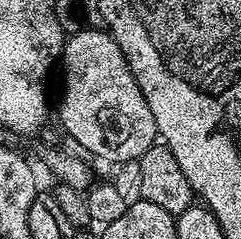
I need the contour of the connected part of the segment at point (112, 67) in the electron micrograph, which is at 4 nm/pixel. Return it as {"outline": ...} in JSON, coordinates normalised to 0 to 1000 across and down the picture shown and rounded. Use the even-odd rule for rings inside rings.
{"outline":[[[340,117],[320,142],[290,142],[266,163],[249,238],[253,310],[270,322],[270,397],[253,410],[266,556],[344,603],[390,665],[402,657],[436,678],[564,682],[593,636],[610,636],[656,590],[660,565],[643,485],[627,485],[627,452],[610,452],[610,418],[465,142],[448,121]]]}

